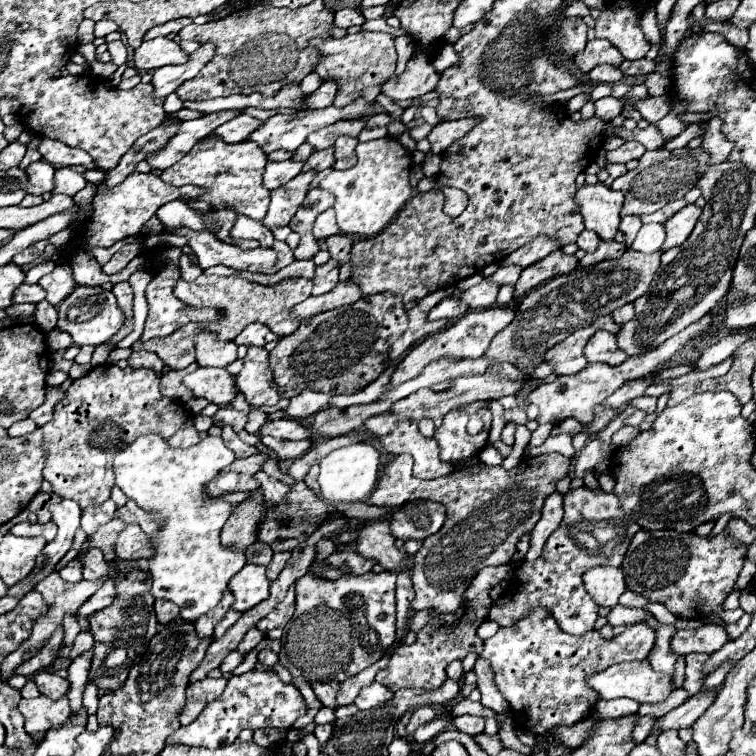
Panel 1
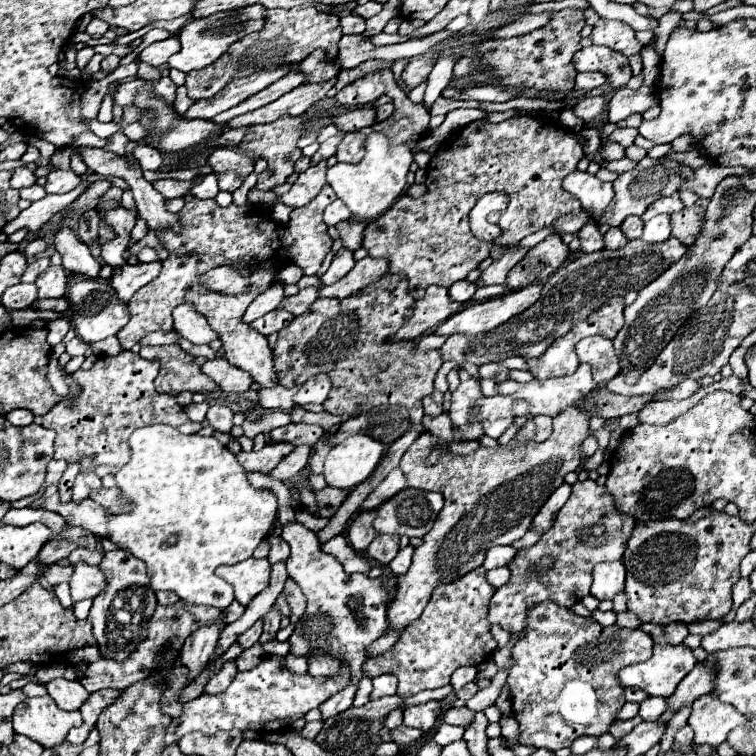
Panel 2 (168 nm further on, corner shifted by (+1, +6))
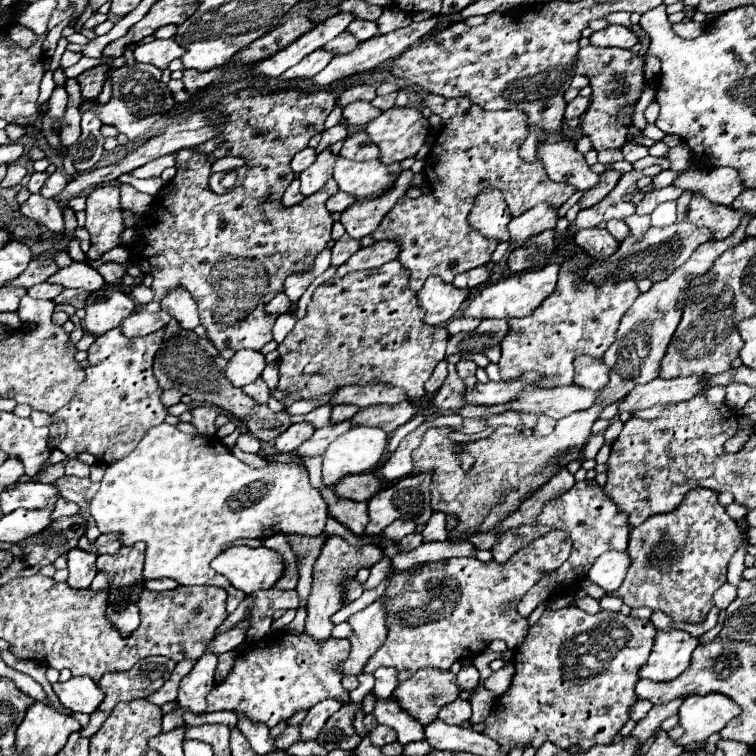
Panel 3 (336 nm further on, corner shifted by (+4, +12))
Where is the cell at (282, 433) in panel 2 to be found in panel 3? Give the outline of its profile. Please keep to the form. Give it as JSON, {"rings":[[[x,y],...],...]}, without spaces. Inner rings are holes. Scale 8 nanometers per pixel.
{"rings":[[[326,404],[326,406],[318,406],[316,410],[312,410],[310,414],[304,414],[304,416],[292,416],[292,422],[310,422],[314,424],[316,428],[322,428],[322,426],[328,426],[330,424],[330,412],[332,408]]]}

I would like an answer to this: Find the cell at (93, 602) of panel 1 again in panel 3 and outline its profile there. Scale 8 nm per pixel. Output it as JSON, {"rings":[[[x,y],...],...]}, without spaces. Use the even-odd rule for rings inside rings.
{"rings":[[[74,548],[66,554],[68,558],[68,584],[72,588],[88,588],[96,576],[96,552],[84,552],[80,548]]]}

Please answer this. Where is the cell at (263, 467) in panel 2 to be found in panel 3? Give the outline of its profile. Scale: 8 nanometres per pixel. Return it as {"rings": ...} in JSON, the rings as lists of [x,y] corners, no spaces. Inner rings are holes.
{"rings":[[[298,422],[292,424],[284,434],[280,434],[274,442],[274,448],[278,452],[294,452],[302,442],[306,442],[314,434],[314,426],[308,422]]]}

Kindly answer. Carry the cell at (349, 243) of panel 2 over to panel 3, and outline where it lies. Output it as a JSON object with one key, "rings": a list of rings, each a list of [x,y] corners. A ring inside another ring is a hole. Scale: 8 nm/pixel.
{"rings":[[[412,170],[400,172],[400,176],[396,178],[396,184],[392,186],[392,190],[384,192],[384,196],[378,196],[376,200],[356,202],[348,210],[344,210],[340,222],[344,224],[346,232],[356,240],[372,234],[376,230],[376,226],[380,224],[380,220],[396,204],[396,200],[406,194],[410,178],[412,178]]]}

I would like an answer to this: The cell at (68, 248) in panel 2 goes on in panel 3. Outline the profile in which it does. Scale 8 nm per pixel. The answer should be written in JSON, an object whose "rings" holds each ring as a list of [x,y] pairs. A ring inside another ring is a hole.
{"rings":[[[32,194],[20,206],[20,212],[38,224],[44,224],[48,230],[56,230],[56,232],[64,230],[62,210],[60,210],[60,204],[56,200],[48,200],[48,198],[42,198],[40,194]]]}

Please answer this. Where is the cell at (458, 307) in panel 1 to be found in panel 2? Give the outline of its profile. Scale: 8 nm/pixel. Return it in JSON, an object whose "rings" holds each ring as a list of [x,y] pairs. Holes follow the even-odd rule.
{"rings":[[[461,280],[461,282],[455,282],[451,288],[449,288],[449,296],[461,304],[469,302],[475,294],[477,286],[473,282],[467,282],[467,280]]]}

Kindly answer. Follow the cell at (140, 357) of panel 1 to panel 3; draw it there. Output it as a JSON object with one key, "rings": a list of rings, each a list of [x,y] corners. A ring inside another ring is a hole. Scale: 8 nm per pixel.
{"rings":[[[182,330],[180,336],[166,338],[158,348],[154,358],[154,376],[162,388],[174,386],[182,394],[188,394],[194,402],[206,402],[208,406],[216,406],[236,416],[240,422],[244,422],[248,432],[260,442],[274,442],[276,436],[280,436],[290,428],[292,424],[290,414],[286,410],[272,412],[266,404],[256,404],[256,400],[244,394],[242,388],[234,388],[232,382],[224,378],[226,364],[228,360],[220,356],[220,352],[214,348],[214,344],[208,338],[200,338],[192,330]]]}

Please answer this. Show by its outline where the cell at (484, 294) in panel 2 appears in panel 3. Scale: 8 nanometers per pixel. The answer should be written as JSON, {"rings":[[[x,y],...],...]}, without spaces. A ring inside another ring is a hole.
{"rings":[[[432,276],[424,282],[422,290],[418,292],[420,306],[426,310],[426,324],[438,326],[448,322],[462,302],[468,298],[469,289],[456,288],[454,284],[446,284],[440,280],[440,276]]]}

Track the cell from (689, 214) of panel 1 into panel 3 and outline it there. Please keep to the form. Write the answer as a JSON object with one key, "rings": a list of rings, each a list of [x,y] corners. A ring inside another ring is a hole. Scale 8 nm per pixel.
{"rings":[[[694,194],[688,208],[688,220],[696,226],[706,226],[714,230],[716,240],[724,240],[736,232],[744,218],[744,212],[734,210],[730,206],[714,204],[706,200],[702,194]]]}

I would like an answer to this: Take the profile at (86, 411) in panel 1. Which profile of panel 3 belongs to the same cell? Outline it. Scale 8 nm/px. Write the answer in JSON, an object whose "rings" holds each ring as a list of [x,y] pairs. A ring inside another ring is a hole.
{"rings":[[[114,328],[96,338],[88,348],[88,362],[92,366],[86,368],[84,384],[80,384],[72,402],[54,414],[66,422],[66,438],[56,446],[58,450],[68,456],[90,452],[98,462],[112,464],[136,448],[146,428],[164,422],[168,410],[160,402],[162,388],[152,374],[154,354],[162,338],[164,328],[142,338],[124,338],[120,328]]]}

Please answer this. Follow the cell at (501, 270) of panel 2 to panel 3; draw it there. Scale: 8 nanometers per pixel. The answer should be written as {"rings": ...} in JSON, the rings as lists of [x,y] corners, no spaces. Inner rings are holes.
{"rings":[[[538,204],[532,210],[524,212],[524,216],[512,218],[512,222],[508,224],[508,230],[512,234],[512,248],[522,246],[528,238],[544,232],[546,228],[556,228],[558,222],[558,208],[554,208],[552,204]]]}

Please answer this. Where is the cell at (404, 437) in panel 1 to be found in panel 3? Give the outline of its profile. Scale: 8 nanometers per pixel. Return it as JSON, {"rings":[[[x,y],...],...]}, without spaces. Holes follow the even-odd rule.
{"rings":[[[392,260],[380,272],[352,272],[342,278],[336,276],[336,284],[320,284],[312,294],[308,314],[278,346],[278,390],[294,398],[298,390],[306,388],[306,362],[320,362],[326,378],[338,388],[380,382],[402,388],[412,402],[422,398],[424,382],[446,356],[448,332],[444,332],[444,326],[424,324],[424,310],[410,290],[408,278],[410,272],[398,260]]]}

